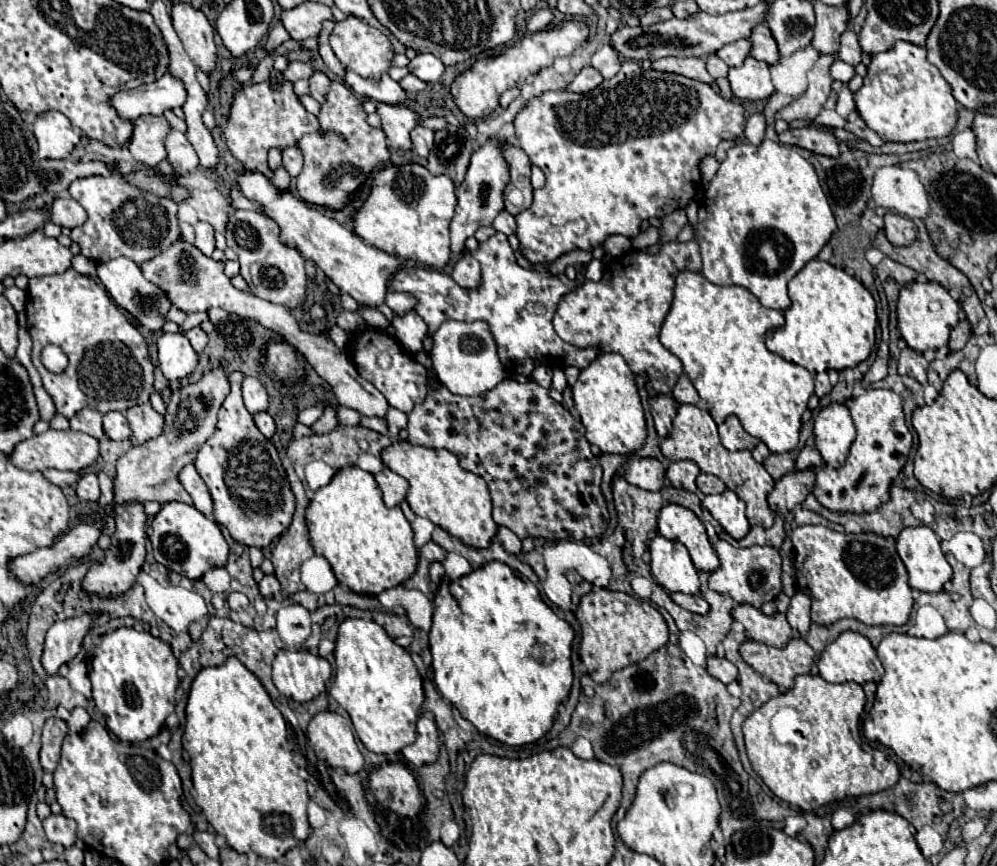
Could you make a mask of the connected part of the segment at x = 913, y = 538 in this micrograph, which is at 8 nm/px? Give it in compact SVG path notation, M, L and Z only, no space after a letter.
M915 526L915 528L905 528L899 538L897 538L897 552L909 572L909 586L921 592L941 592L945 582L951 580L951 566L945 560L945 554L941 550L939 538L929 526Z

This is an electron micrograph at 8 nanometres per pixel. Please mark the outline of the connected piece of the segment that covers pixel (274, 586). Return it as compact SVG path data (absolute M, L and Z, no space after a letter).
M269 574L269 576L265 576L261 582L259 582L259 590L261 590L261 594L263 596L273 596L275 592L279 592L281 590L281 584L277 582L277 578L273 576L273 574Z

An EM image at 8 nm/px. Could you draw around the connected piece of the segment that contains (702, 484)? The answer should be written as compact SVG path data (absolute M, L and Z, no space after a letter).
M701 474L699 478L697 478L697 486L699 486L699 490L701 490L701 494L721 494L721 492L725 492L725 484L721 482L721 478L717 478L717 476L713 476L713 474Z

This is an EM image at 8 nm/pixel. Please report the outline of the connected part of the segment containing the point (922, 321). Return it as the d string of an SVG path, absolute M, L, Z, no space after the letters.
M909 282L899 290L897 302L897 328L907 346L915 352L939 350L947 346L951 330L959 322L959 302L937 282Z

